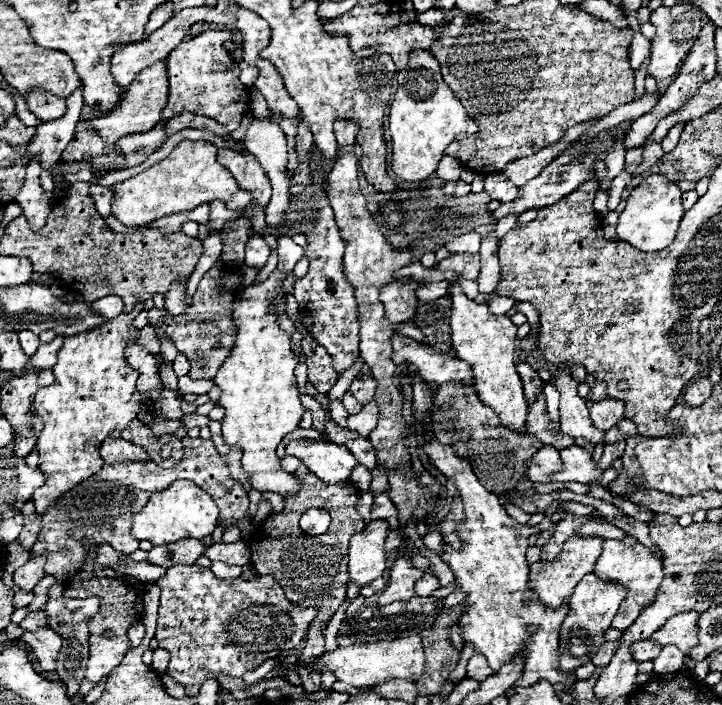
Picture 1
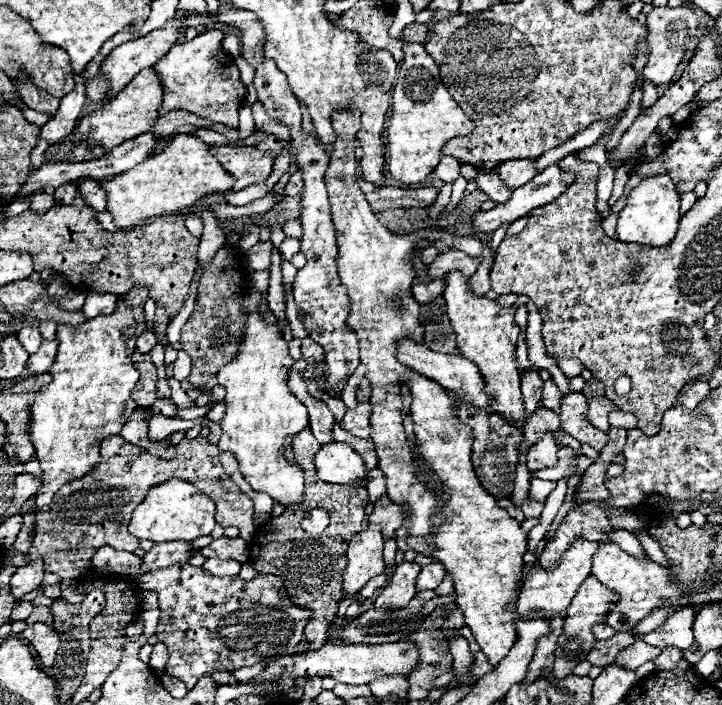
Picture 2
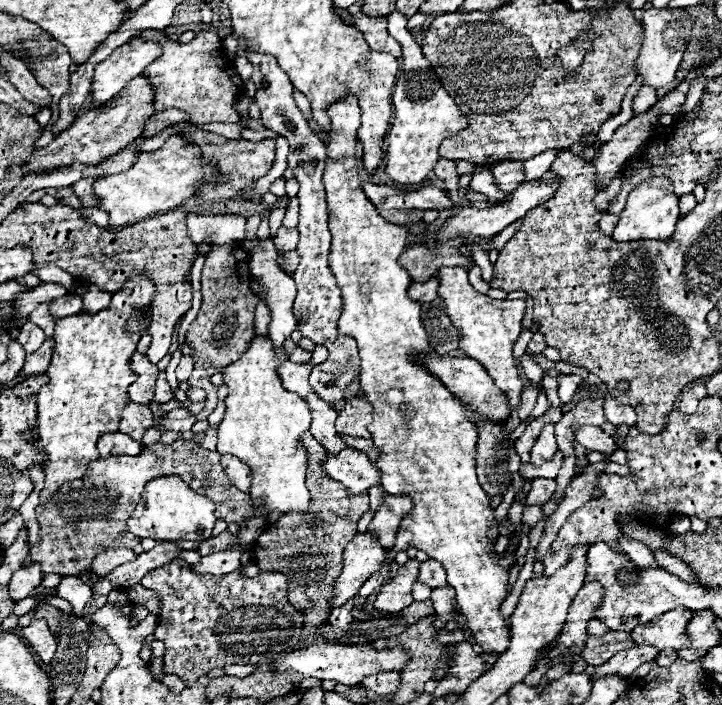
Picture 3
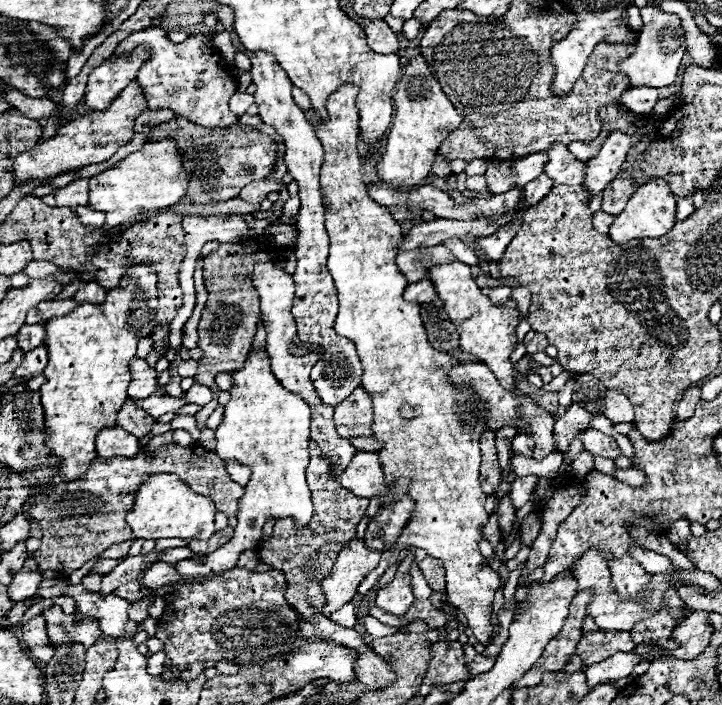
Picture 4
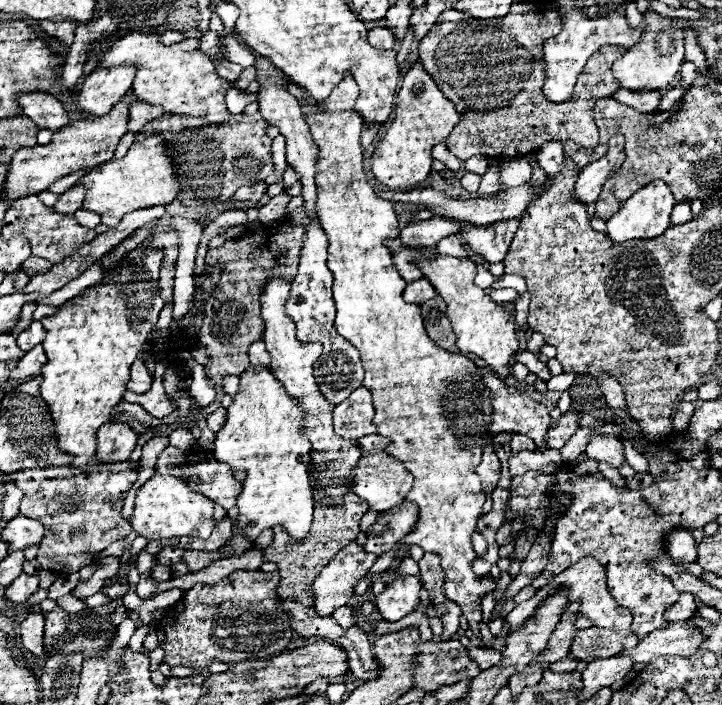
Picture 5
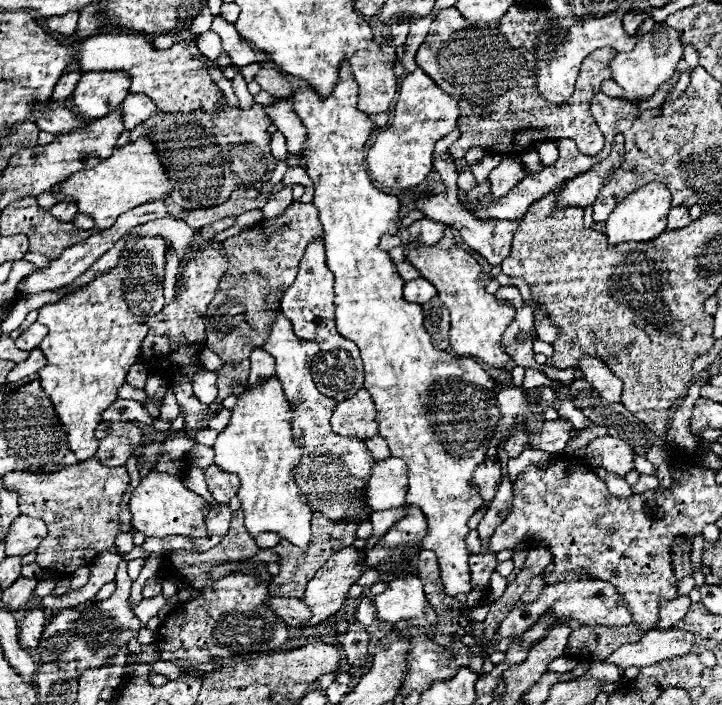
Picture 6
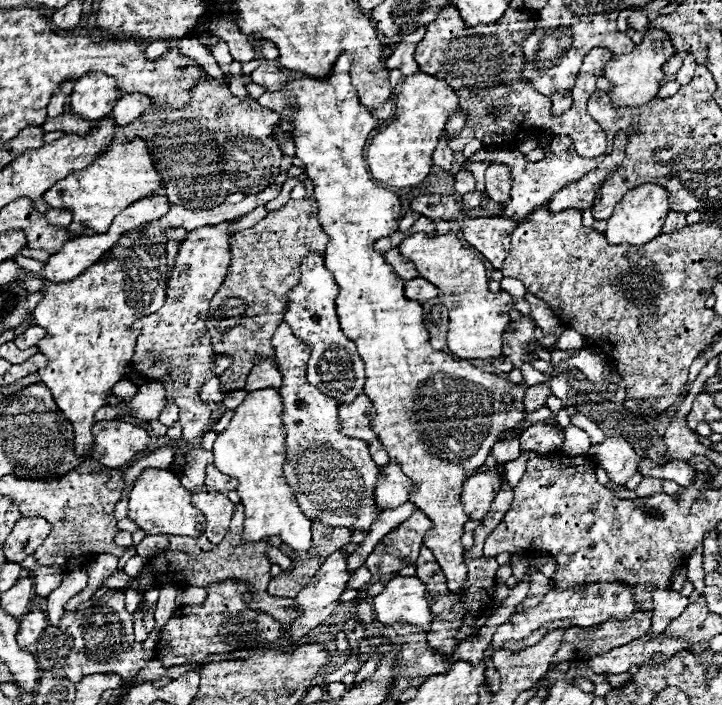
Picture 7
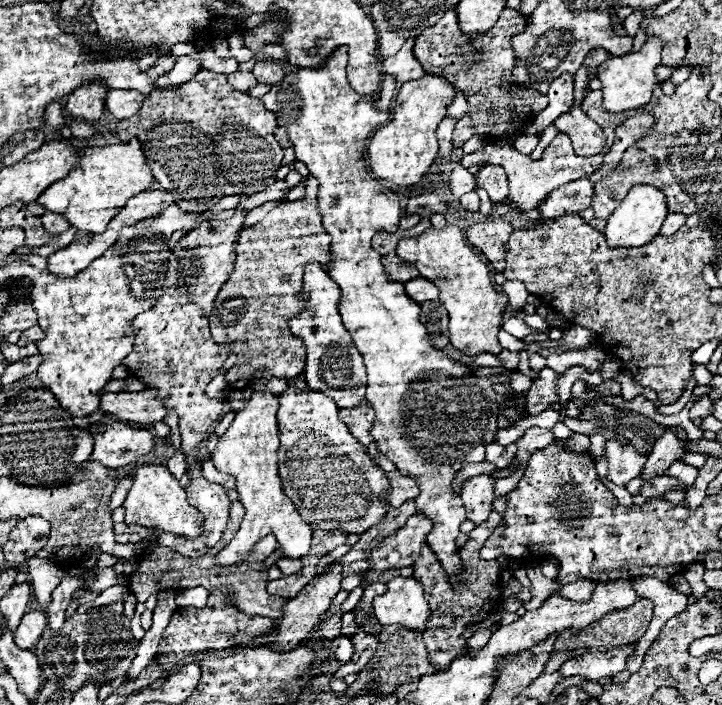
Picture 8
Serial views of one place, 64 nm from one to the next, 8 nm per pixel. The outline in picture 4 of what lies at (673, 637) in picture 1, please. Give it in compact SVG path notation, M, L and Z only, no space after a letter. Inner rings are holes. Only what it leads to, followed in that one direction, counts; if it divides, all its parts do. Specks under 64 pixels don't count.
M666 590L666 608L656 612L654 616L636 622L632 628L632 638L636 644L644 642L656 642L656 646L666 648L666 646L676 646L672 642L672 630L684 620L684 602L678 598L676 590Z

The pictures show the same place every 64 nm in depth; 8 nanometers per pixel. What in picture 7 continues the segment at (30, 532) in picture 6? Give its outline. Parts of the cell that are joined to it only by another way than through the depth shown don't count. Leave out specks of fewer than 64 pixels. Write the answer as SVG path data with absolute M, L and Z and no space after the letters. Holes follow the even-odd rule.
M20 516L12 534L4 542L4 554L10 562L22 562L28 554L36 552L36 546L48 536L48 522L44 518Z

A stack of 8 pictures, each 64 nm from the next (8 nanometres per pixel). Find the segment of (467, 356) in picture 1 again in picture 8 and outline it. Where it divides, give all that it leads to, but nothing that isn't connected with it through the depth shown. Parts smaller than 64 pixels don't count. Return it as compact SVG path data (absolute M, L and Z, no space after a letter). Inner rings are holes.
M448 224L442 230L430 228L416 238L402 238L396 254L416 266L422 278L428 278L440 288L440 302L450 314L450 344L458 352L466 356L480 356L484 352L498 356L502 352L498 332L502 326L502 314L508 310L508 296L494 290L488 266L472 252L458 226Z

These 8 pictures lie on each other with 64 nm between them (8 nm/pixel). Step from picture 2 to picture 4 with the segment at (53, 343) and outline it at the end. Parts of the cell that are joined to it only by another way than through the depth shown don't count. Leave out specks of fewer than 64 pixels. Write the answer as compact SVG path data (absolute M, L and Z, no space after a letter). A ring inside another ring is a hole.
M42 344L36 350L24 354L24 362L22 362L20 368L16 368L14 378L30 380L30 376L36 376L36 374L44 372L46 362L48 362L48 350L46 350L46 344Z

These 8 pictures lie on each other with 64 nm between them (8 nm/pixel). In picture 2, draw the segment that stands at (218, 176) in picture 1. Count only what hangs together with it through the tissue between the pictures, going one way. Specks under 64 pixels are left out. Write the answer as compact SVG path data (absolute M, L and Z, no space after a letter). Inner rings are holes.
M257 101L251 106L252 115L257 130L276 134L282 140L283 154L276 159L272 174L266 180L266 184L258 186L248 186L240 192L234 192L234 178L226 174L226 170L216 162L216 158L210 154L210 146L204 144L202 140L188 136L188 134L178 134L170 148L164 154L146 158L142 164L134 166L132 170L116 176L110 182L104 182L102 188L108 192L108 212L114 216L114 224L120 228L132 228L144 224L148 218L154 216L166 216L174 214L182 208L192 206L200 198L208 194L222 194L228 204L232 206L244 206L250 204L252 200L264 197L268 190L274 188L276 180L288 171L290 165L290 155L288 154L289 130L286 126L276 123L264 110L261 102Z

